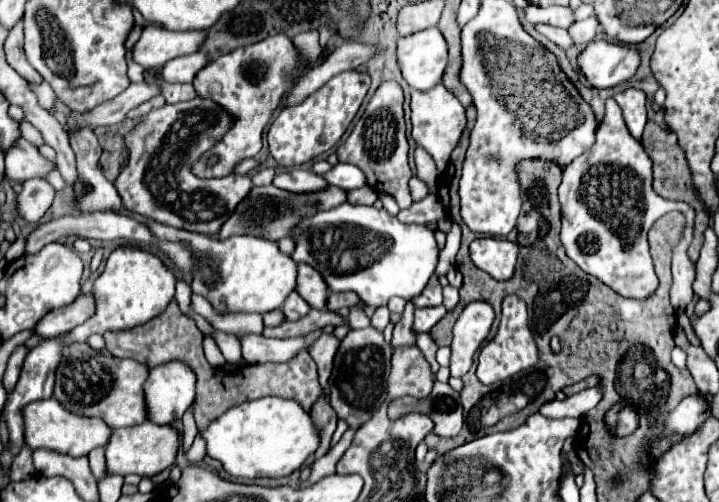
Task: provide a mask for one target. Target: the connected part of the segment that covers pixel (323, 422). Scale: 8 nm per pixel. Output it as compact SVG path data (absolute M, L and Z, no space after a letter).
M322 393L322 395L318 397L318 401L314 403L312 411L310 411L312 419L318 421L318 425L322 427L322 443L320 443L318 451L316 451L316 457L322 457L322 455L328 451L332 433L336 431L336 419L338 419L338 417L336 417L336 411L332 409L332 405L330 405L328 401L330 401L330 397Z

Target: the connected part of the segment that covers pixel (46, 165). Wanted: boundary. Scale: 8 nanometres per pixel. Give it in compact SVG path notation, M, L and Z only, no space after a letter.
M18 139L10 151L6 151L6 177L14 181L26 181L32 177L42 177L54 167L54 163L46 161L40 153L38 147L28 143L26 139Z

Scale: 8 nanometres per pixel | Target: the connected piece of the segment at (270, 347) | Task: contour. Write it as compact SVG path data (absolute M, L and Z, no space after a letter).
M314 331L306 337L294 337L294 339L266 339L256 333L246 333L238 337L242 345L242 357L246 363L282 363L292 359L298 351L308 349L322 331Z

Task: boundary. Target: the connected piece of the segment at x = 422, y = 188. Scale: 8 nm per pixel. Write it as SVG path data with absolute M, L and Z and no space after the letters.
M412 175L412 179L410 179L410 191L412 191L412 199L414 201L420 201L426 195L430 195L428 183L424 183L422 179L418 179L418 175Z

